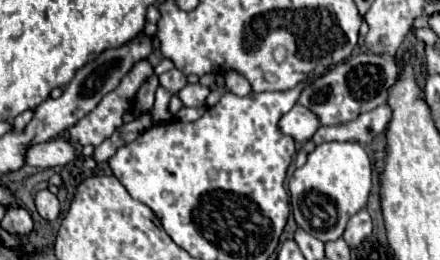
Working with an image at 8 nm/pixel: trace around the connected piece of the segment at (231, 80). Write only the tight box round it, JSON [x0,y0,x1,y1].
[224,71,252,97]

